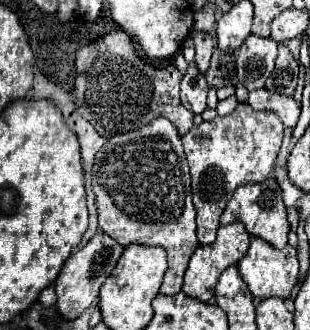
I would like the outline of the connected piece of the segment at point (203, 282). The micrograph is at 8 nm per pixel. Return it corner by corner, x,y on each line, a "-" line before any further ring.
236,221
236,223
230,223
230,225
220,225
218,229
218,237
212,245
200,245
192,259
190,259
190,265
186,269
186,275
184,275
184,285
182,285
182,291
192,297
192,299
198,299
198,301
204,301
208,303
212,297
214,297
214,287
216,287
216,281
220,277
220,273
230,267
230,265
236,265
248,251
248,245
250,245
250,233
246,231
246,227

